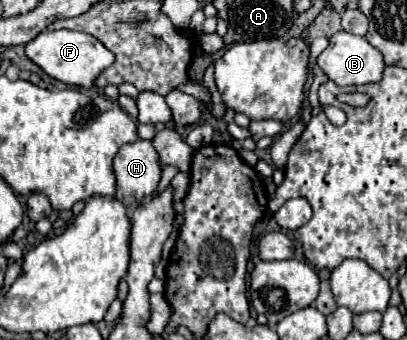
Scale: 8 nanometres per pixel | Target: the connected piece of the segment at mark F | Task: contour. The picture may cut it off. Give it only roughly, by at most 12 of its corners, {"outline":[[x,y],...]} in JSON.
{"outline":[[42,31],[26,57],[50,77],[92,87],[114,55],[88,33]]}

